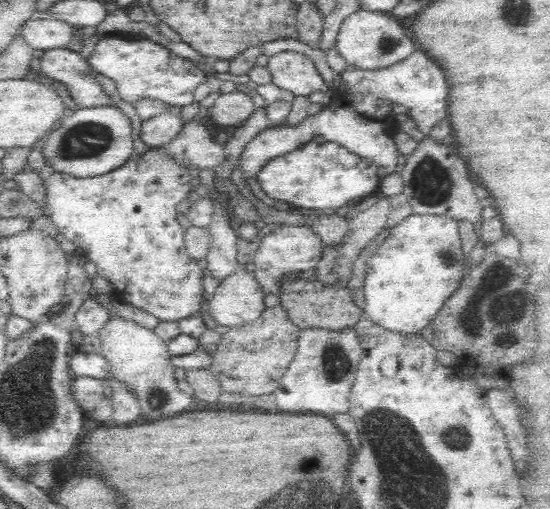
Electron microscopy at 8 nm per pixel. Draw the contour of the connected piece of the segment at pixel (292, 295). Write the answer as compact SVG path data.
M281 277L280 289L279 305L287 311L288 320L301 330L322 328L339 332L344 328L354 328L365 317L363 310L354 304L346 286L328 286L318 280Z

